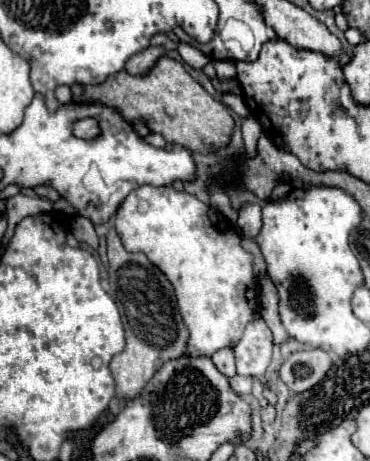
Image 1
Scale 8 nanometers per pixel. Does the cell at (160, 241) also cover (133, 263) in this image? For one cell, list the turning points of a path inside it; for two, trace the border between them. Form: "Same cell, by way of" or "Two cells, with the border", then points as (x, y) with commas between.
Two cells, with the border (120, 239), (125, 249), (128, 249), (130, 252), (144, 253), (148, 260), (151, 260), (151, 263), (164, 274)

